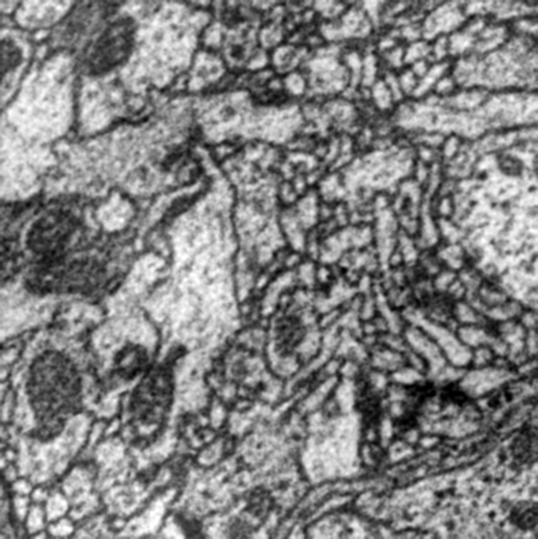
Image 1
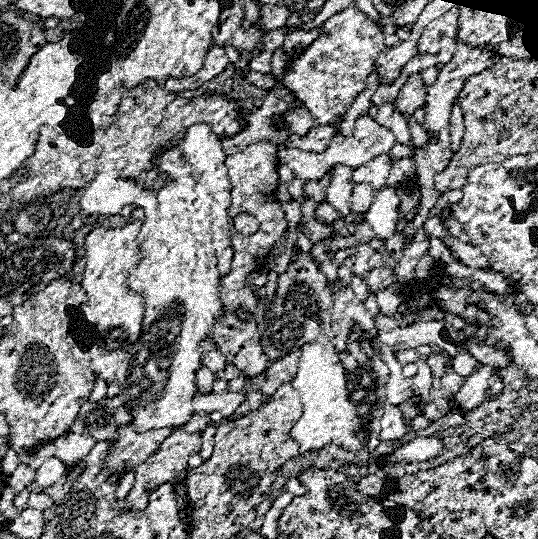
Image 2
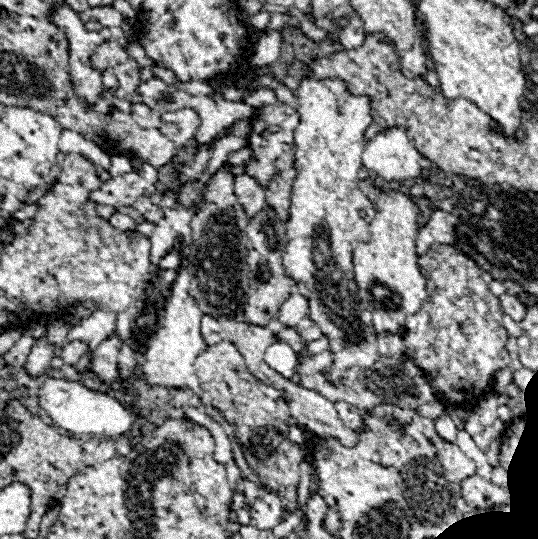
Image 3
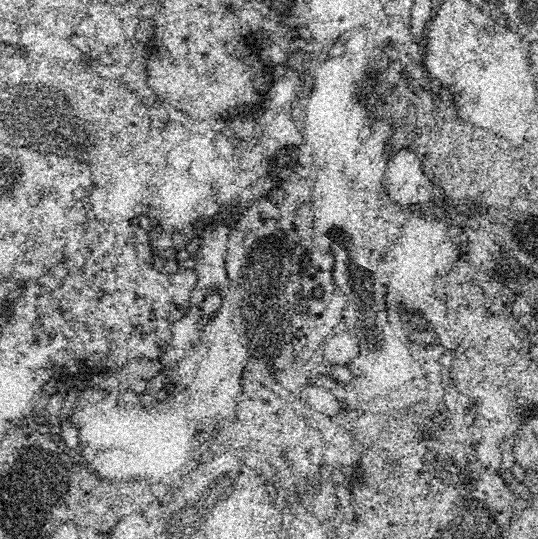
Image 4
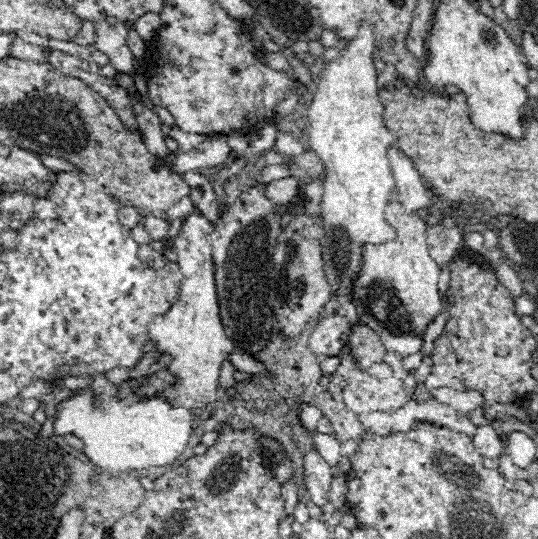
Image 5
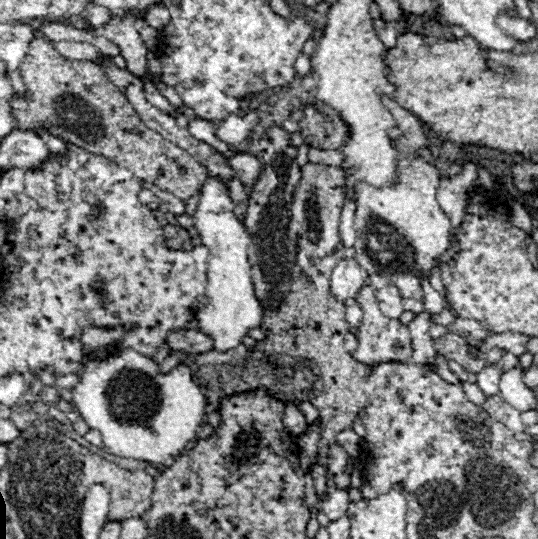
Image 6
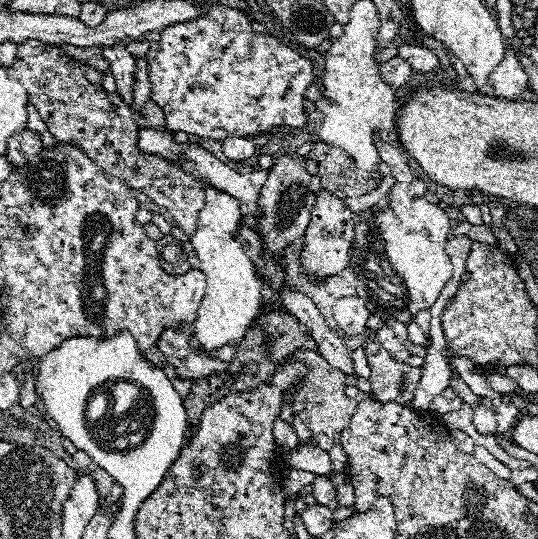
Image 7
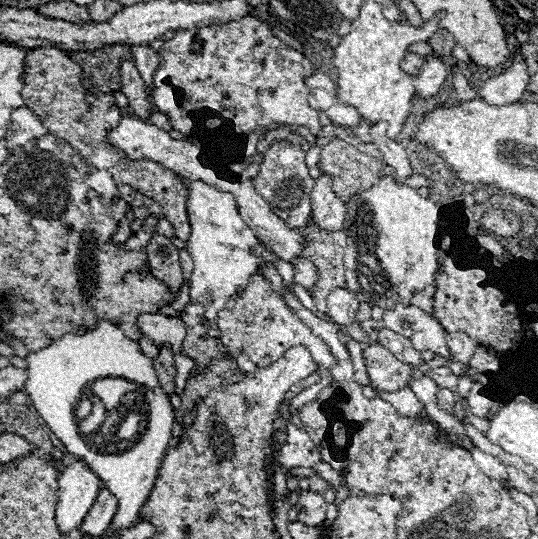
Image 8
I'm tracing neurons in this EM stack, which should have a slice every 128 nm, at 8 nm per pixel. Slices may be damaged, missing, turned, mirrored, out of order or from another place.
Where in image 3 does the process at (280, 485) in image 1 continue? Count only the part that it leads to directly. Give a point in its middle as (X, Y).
(261, 417)

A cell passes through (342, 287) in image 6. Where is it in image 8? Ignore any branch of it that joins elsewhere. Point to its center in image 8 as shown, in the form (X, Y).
(342, 305)

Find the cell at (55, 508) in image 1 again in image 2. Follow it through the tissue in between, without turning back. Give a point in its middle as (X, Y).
(50, 471)

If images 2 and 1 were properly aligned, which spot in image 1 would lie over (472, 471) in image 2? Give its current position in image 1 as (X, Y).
(478, 476)

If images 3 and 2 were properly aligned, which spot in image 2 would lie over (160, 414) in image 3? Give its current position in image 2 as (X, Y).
(337, 448)

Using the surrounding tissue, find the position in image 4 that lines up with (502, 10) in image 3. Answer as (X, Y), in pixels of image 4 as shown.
(514, 38)

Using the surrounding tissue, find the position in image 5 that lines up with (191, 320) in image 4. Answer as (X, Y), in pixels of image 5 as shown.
(171, 316)

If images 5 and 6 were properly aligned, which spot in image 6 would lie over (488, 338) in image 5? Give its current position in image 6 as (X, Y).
(503, 283)

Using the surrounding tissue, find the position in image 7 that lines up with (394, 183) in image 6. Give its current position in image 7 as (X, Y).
(401, 233)

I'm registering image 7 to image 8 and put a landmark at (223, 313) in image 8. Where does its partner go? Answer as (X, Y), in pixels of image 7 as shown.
(231, 315)

